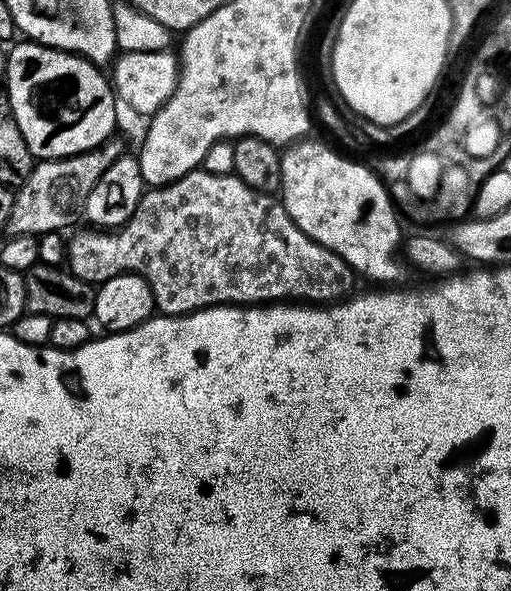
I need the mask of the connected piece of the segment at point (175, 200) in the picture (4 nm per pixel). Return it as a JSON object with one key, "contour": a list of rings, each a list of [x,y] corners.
{"contour":[[[198,169],[195,171],[189,171],[183,177],[179,177],[173,183],[165,183],[162,187],[149,187],[146,190],[145,194],[141,196],[141,200],[139,201],[139,205],[135,209],[135,213],[125,224],[116,229],[89,229],[93,231],[81,231],[77,236],[70,238],[67,243],[67,267],[68,270],[72,271],[75,277],[79,277],[83,281],[87,281],[88,283],[92,283],[94,285],[100,285],[102,283],[107,282],[111,277],[115,277],[116,275],[128,275],[130,273],[136,273],[143,276],[144,279],[151,285],[151,289],[153,290],[153,302],[155,304],[156,310],[163,315],[190,315],[193,311],[201,311],[205,307],[220,307],[222,305],[272,305],[278,301],[308,301],[313,305],[328,305],[334,301],[340,300],[342,297],[348,296],[350,292],[354,290],[353,287],[353,279],[355,280],[354,272],[351,270],[348,263],[346,263],[343,257],[339,257],[335,252],[331,249],[327,249],[323,245],[319,245],[315,242],[311,237],[307,237],[307,233],[303,233],[303,229],[299,229],[299,225],[295,225],[295,221],[291,221],[291,217],[287,213],[287,209],[285,208],[285,204],[278,201],[272,194],[262,193],[260,191],[253,191],[245,184],[245,182],[239,178],[238,175],[213,175],[210,171],[204,169]]]}

